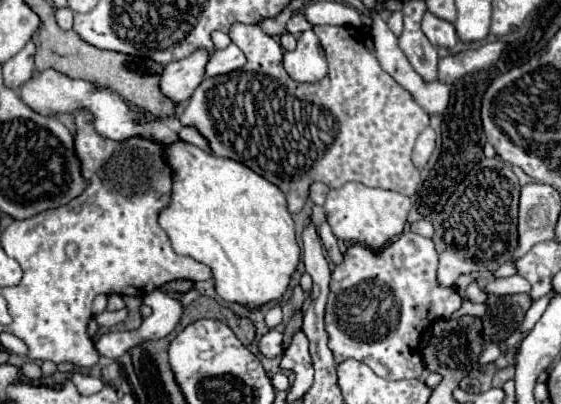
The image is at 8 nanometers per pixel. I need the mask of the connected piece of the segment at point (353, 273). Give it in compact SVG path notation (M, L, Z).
M403 232L395 242L385 246L379 252L373 252L367 246L353 244L345 252L345 262L335 266L331 276L331 292L325 312L325 330L329 334L329 350L337 364L347 358L355 358L365 362L377 376L385 380L403 380L403 378L419 378L423 372L423 358L419 352L421 334L439 318L447 318L461 308L461 296L455 288L439 288L435 284L435 268L437 268L435 246L431 238L417 236L413 232Z

